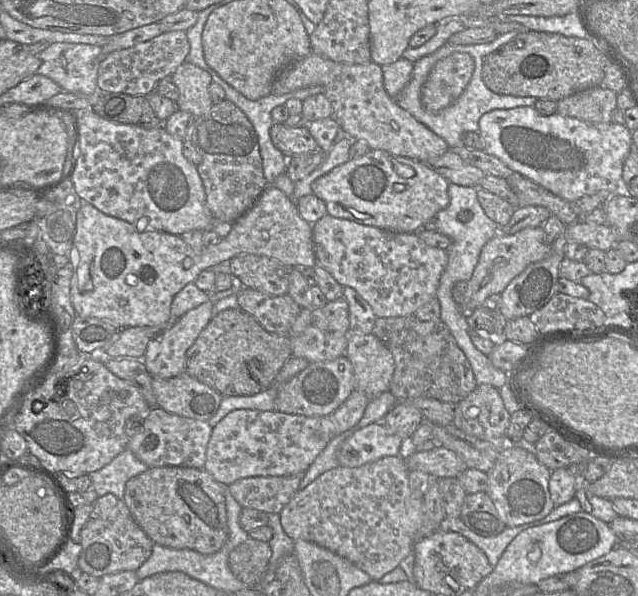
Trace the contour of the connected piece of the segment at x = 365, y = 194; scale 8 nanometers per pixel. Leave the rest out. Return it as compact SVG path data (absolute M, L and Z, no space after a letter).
M369 150L364 156L350 159L319 177L311 187L333 217L387 231L417 233L448 206L448 185L446 178L424 162L384 150Z

